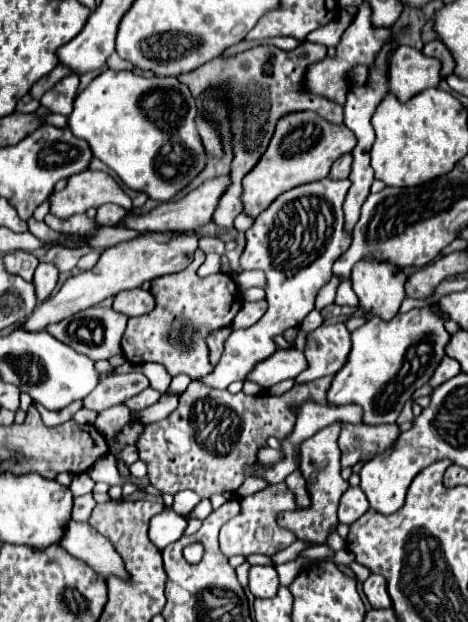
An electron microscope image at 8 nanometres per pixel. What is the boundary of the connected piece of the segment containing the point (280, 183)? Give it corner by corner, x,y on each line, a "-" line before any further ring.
293,112
291,116
285,116
277,124
271,144
263,154
263,160
259,160
257,168
253,168
243,178
245,212
257,218
259,212
263,212
271,204
271,200
275,200
279,194
299,184
307,184
327,176
333,160
337,160
345,152
351,152
353,148
355,148
355,134
347,126
331,124
323,120
317,112

